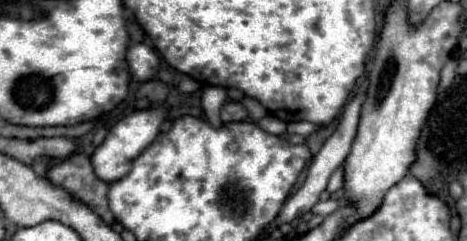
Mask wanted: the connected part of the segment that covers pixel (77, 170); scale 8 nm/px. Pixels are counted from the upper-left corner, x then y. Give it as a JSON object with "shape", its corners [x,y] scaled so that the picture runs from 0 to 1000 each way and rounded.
{"shape":[[[158,639],[141,664],[133,664],[128,680],[116,680],[103,714],[99,739],[120,763],[141,780],[146,797],[154,797],[163,822],[171,822],[184,855],[193,855],[227,929],[244,921],[244,896],[236,888],[231,863],[231,763],[210,755],[197,680],[188,664],[188,647],[180,639]]]}

